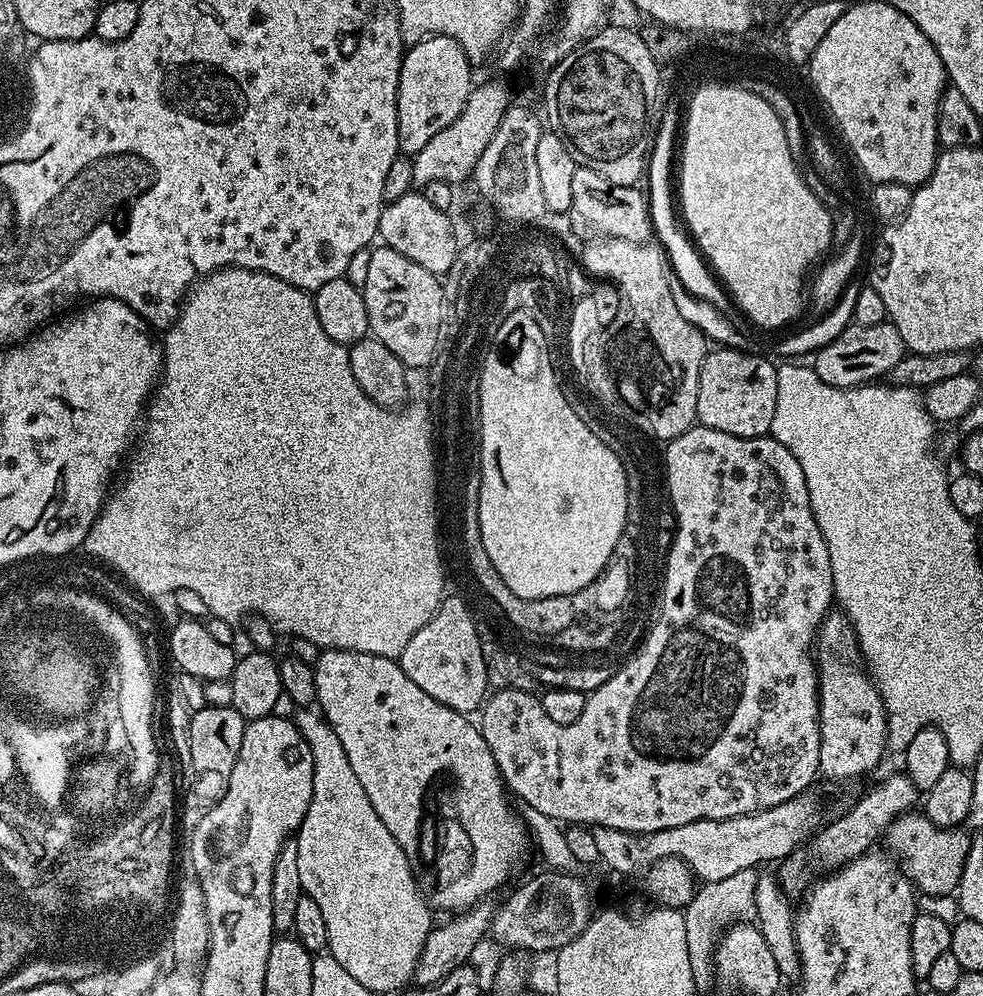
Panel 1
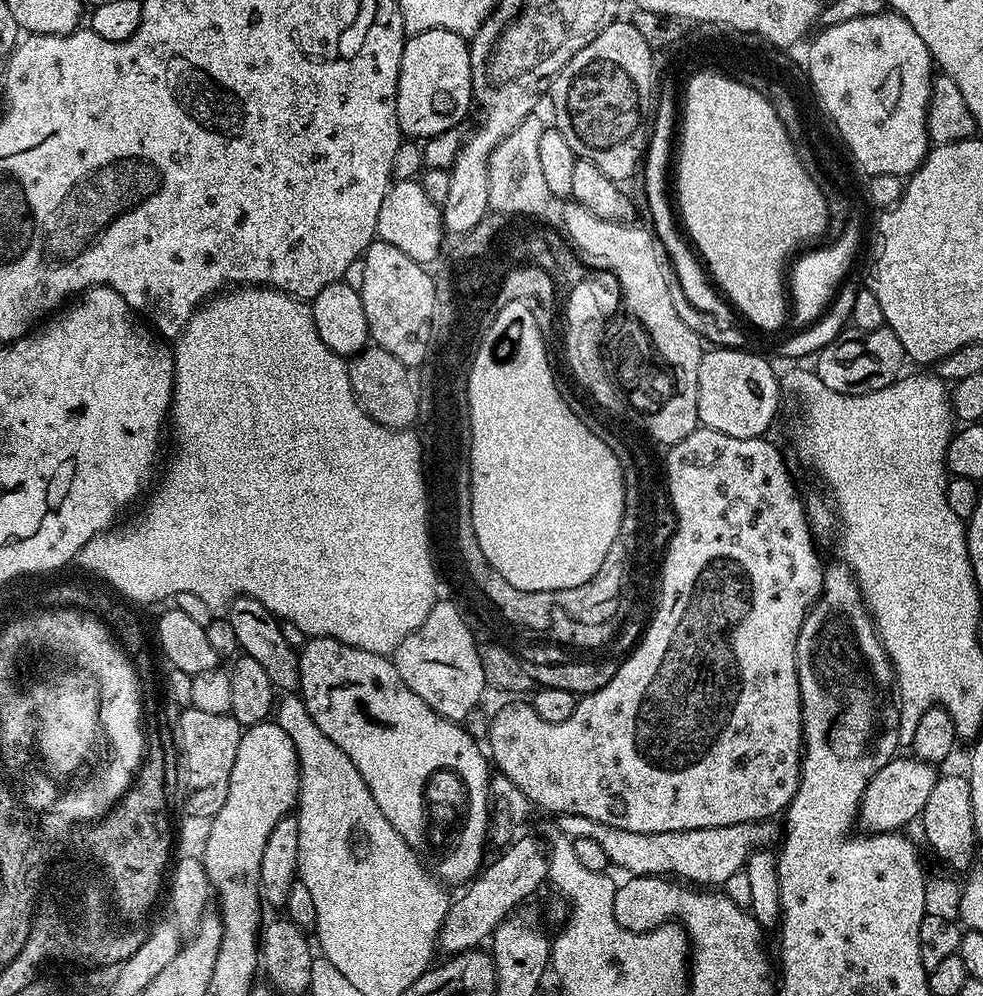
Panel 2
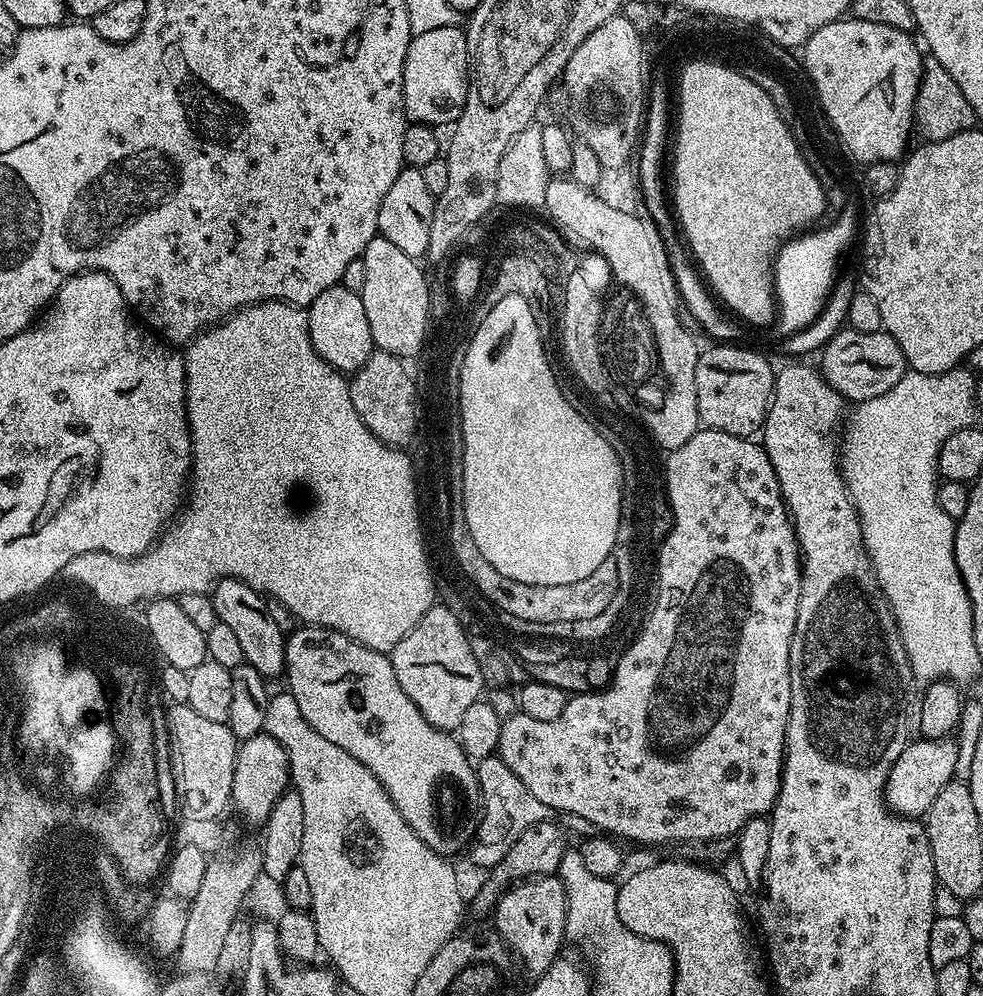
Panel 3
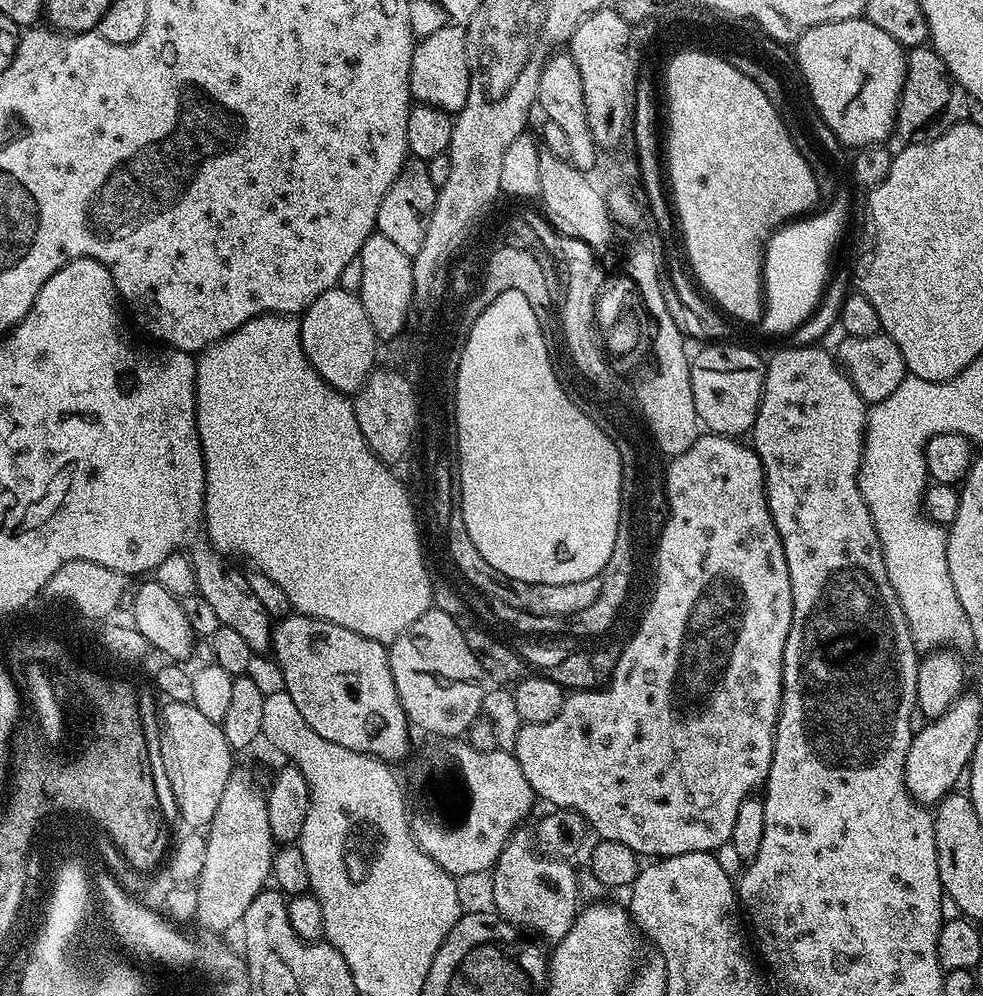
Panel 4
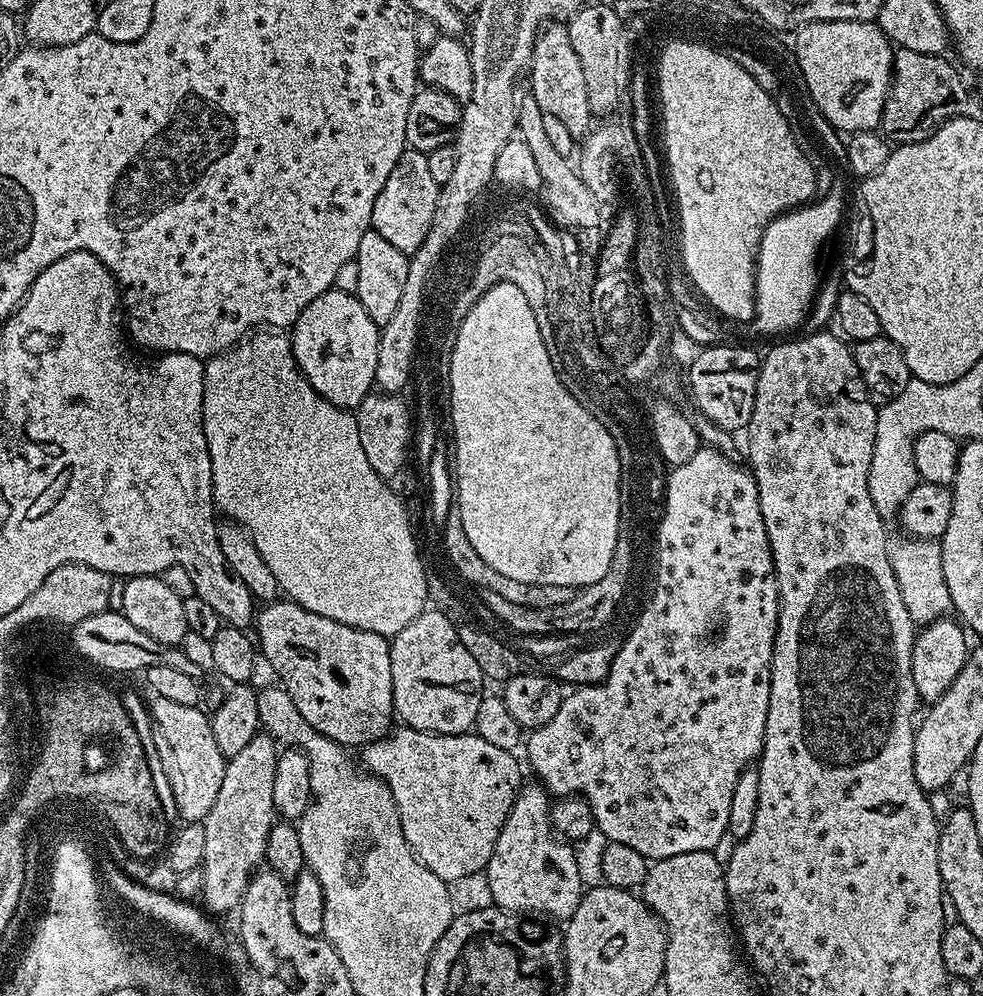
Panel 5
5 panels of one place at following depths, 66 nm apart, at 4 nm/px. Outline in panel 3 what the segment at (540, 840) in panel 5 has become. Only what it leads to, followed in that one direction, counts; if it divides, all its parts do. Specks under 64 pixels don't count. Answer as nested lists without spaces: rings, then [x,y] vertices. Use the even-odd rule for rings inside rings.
[[[559,875],[538,876],[531,880],[521,880],[513,884],[497,901],[494,909],[496,916],[495,931],[508,945],[508,951],[517,961],[524,963],[532,978],[539,978],[548,972],[550,966],[561,955],[560,947],[566,944],[566,912],[568,898]]]

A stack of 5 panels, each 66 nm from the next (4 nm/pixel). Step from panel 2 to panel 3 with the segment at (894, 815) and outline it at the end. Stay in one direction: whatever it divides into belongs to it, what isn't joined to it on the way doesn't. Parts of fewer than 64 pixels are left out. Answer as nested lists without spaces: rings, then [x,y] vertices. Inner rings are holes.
[[[916,738],[906,745],[902,754],[898,754],[898,762],[894,762],[884,787],[884,802],[897,816],[923,817],[930,810],[930,802],[938,798],[942,786],[954,779],[957,775],[956,763],[960,760],[960,748],[954,741],[952,738]]]

